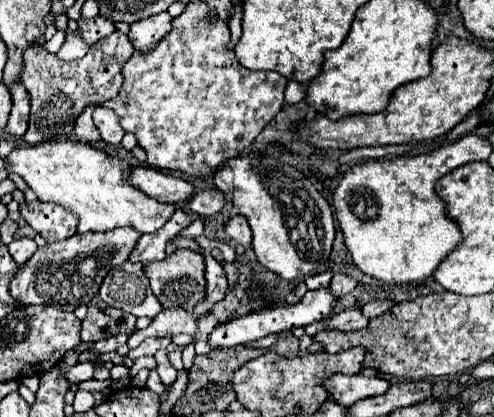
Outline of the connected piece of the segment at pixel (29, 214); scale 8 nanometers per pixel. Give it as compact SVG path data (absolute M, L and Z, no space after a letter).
M20 203L20 215L48 243L76 235L76 215L56 203Z

